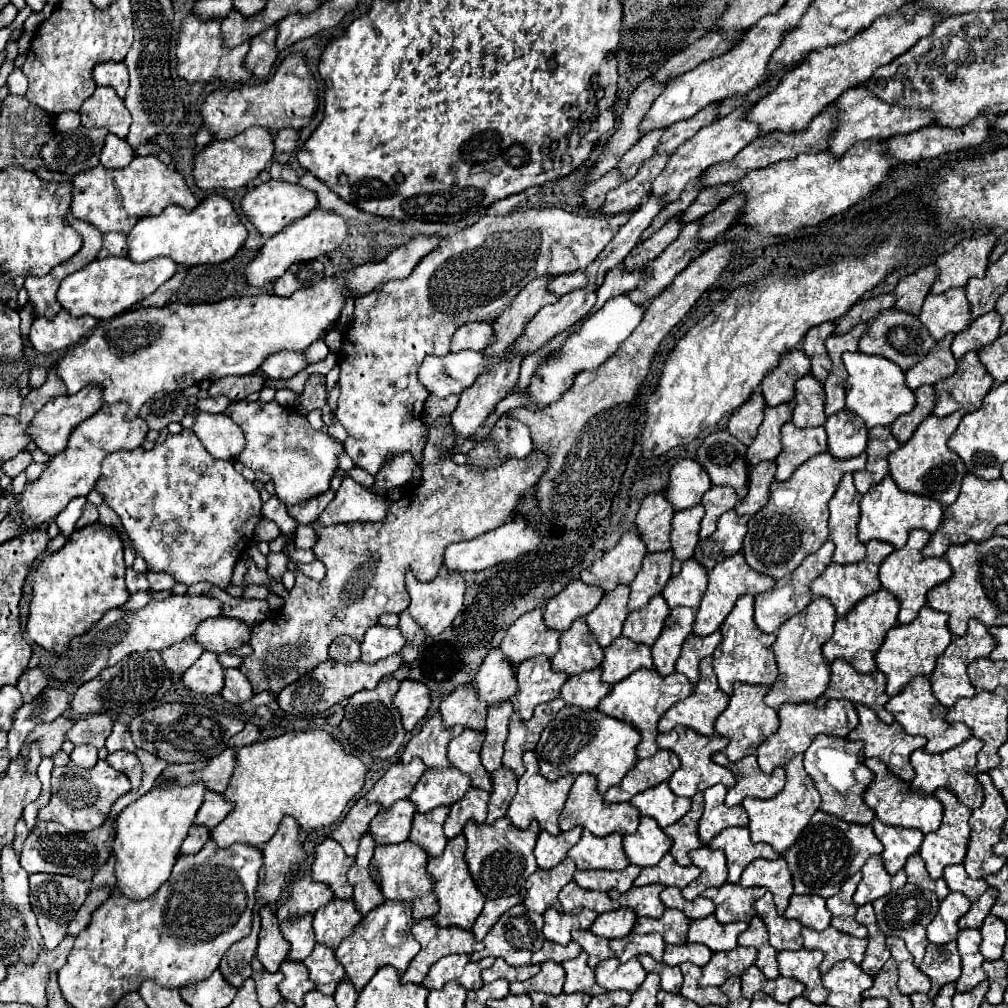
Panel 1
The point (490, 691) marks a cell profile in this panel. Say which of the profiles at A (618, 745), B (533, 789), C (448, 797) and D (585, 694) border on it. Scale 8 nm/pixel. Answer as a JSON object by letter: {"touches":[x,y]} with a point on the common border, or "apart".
{"A":"apart","B":"apart","C":"apart","D":"apart"}

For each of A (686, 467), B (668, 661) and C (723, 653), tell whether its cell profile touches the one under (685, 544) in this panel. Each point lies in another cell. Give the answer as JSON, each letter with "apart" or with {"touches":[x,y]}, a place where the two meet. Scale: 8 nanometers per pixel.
{"A":{"touches":[688,508]},"B":"apart","C":"apart"}

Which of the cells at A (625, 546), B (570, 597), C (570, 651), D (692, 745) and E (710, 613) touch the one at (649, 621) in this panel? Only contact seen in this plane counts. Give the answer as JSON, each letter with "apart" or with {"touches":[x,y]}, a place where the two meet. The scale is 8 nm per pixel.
{"A":"apart","B":"apart","C":"apart","D":"apart","E":"apart"}

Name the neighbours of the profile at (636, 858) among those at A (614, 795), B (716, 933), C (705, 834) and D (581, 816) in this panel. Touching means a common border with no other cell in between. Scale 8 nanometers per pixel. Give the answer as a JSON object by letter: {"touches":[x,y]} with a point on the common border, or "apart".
{"A":"apart","B":"apart","C":"apart","D":{"touches":[636,828]}}

